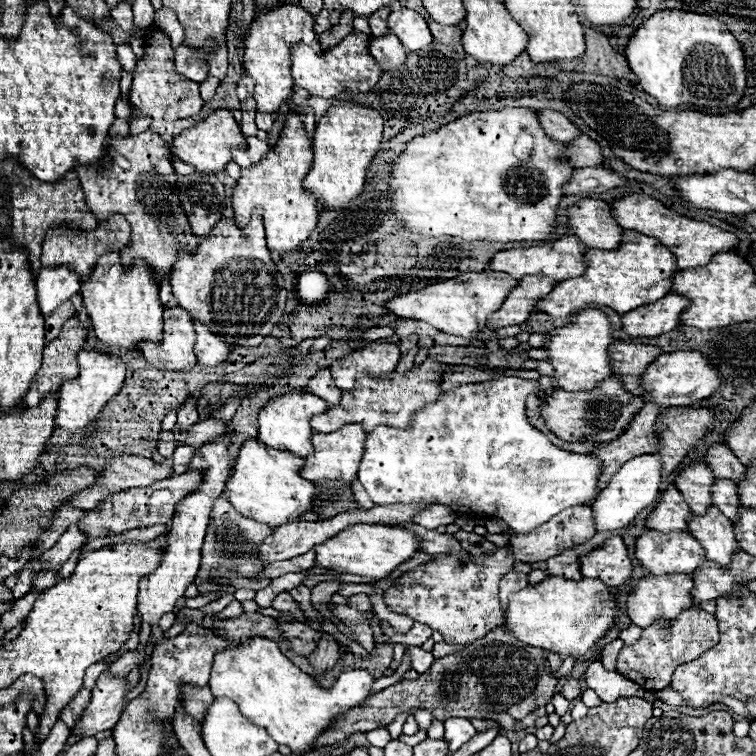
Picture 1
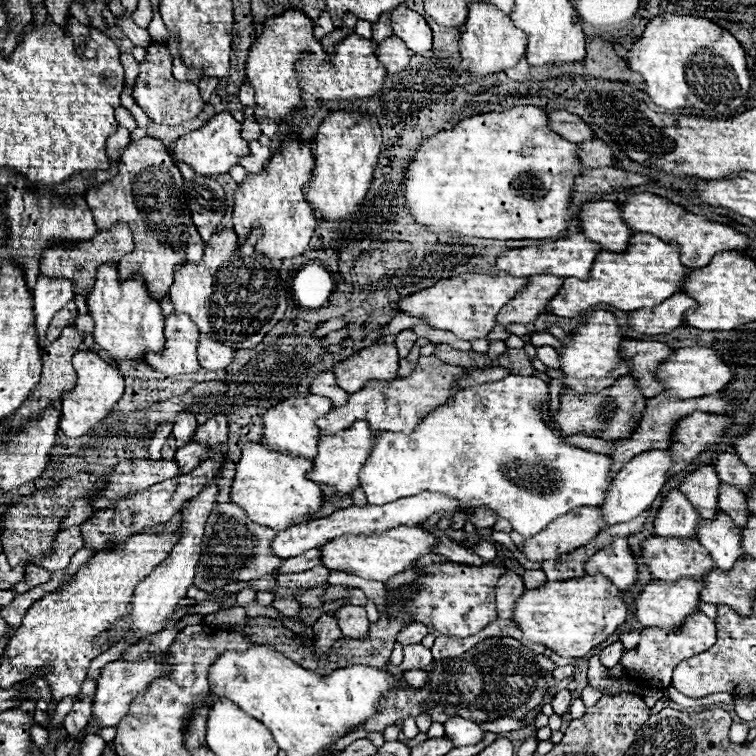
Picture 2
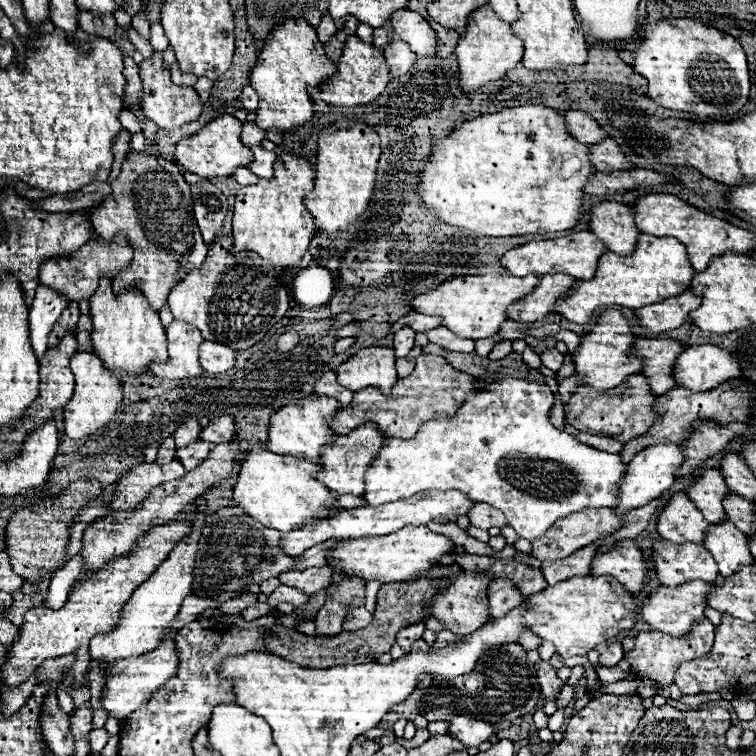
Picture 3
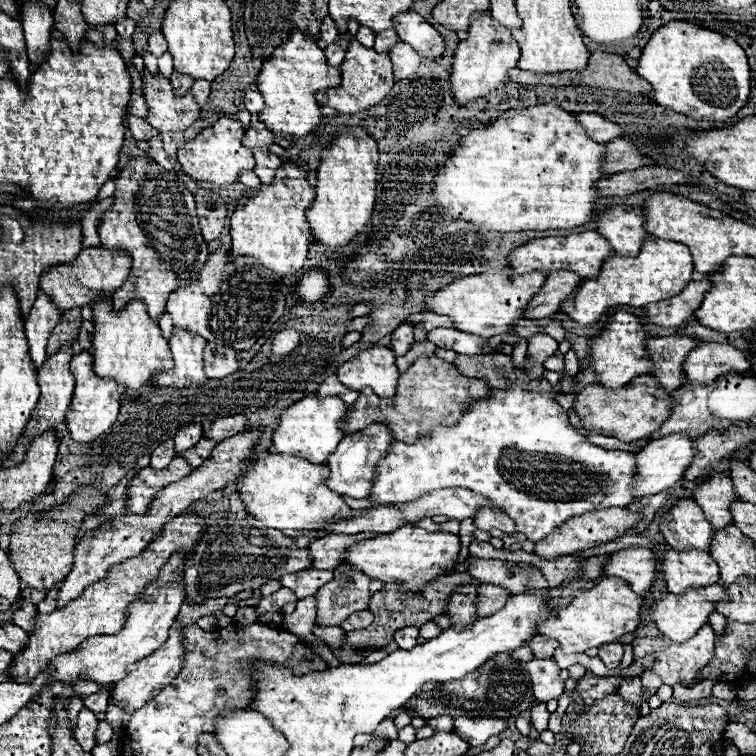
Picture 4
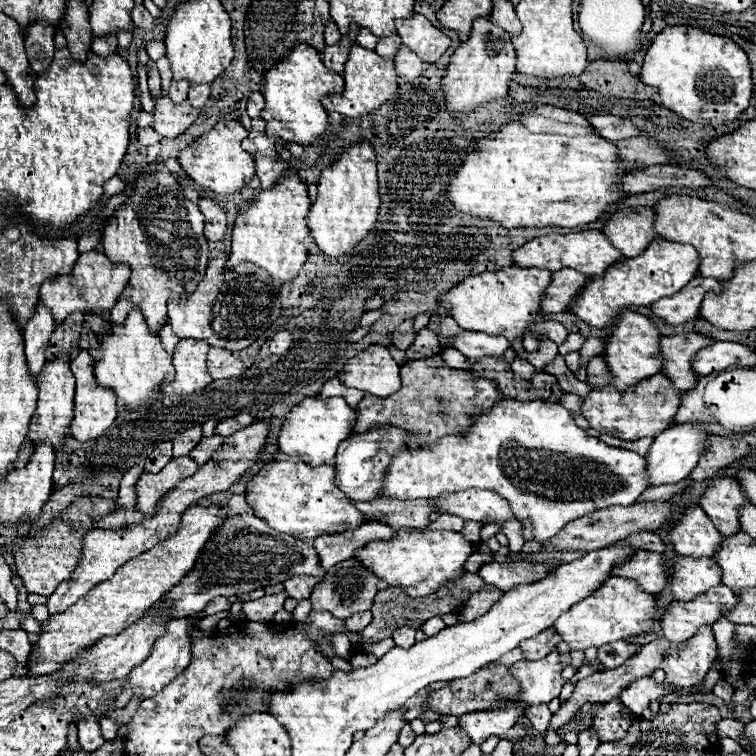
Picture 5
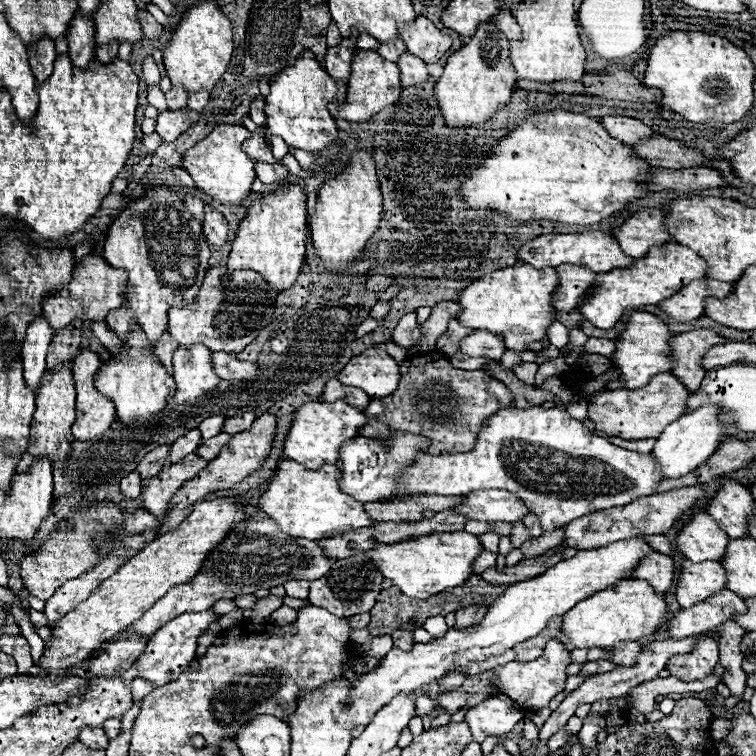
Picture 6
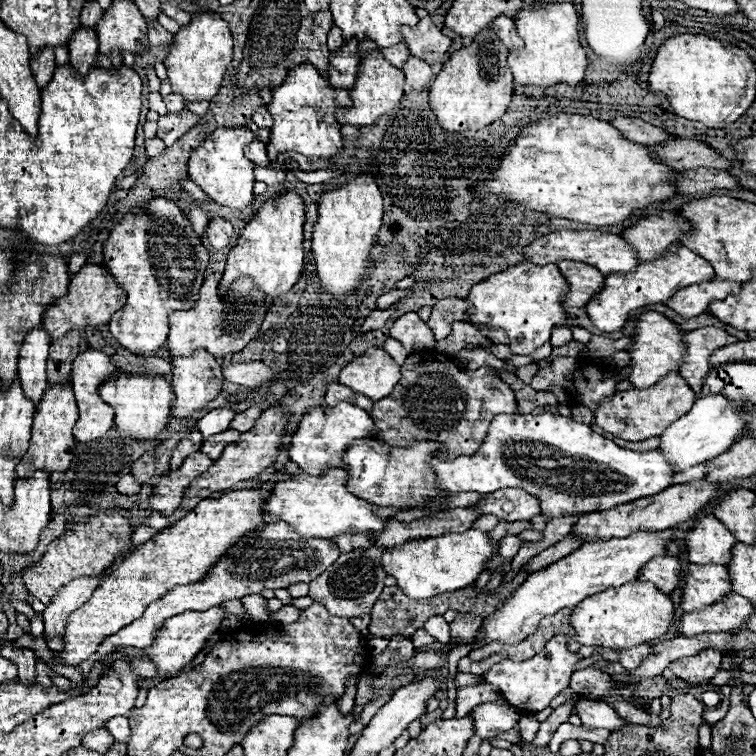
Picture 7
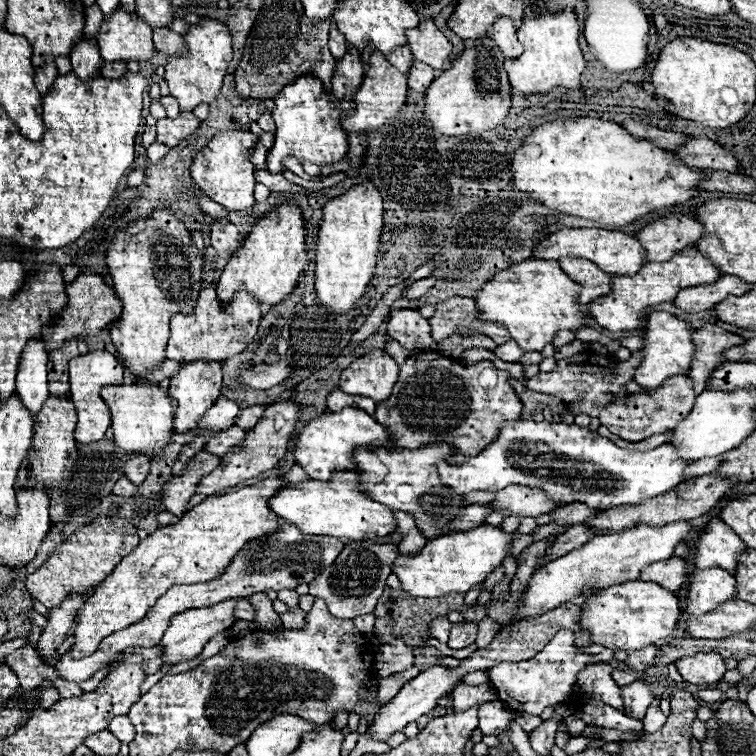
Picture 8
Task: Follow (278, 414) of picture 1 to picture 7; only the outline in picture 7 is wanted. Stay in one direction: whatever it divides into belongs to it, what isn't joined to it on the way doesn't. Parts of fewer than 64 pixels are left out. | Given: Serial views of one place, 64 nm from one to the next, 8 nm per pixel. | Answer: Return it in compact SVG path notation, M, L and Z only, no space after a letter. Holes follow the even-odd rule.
M338 404L338 406L320 406L314 410L308 410L304 418L300 420L298 430L292 436L290 442L290 460L296 462L306 474L322 476L330 468L342 466L344 450L352 444L352 440L358 438L374 438L378 434L376 424L368 416L366 410L352 406L352 404Z

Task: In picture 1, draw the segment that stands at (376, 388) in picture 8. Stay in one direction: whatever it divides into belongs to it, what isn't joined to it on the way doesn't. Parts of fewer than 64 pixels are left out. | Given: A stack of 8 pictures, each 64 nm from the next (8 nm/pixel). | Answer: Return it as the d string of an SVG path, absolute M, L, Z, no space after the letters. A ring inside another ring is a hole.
M372 342L362 350L356 350L332 364L334 368L334 382L340 390L354 390L356 374L370 374L370 376L384 376L396 370L400 360L400 350L396 344L388 342Z

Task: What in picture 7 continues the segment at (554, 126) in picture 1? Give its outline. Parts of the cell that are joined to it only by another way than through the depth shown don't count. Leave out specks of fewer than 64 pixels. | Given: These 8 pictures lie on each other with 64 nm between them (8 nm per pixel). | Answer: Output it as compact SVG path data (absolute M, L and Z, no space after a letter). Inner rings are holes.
M616 118L612 120L612 124L624 134L624 138L634 140L638 144L648 144L648 146L656 146L656 144L664 144L668 140L676 140L672 134L646 124L644 120L638 118Z

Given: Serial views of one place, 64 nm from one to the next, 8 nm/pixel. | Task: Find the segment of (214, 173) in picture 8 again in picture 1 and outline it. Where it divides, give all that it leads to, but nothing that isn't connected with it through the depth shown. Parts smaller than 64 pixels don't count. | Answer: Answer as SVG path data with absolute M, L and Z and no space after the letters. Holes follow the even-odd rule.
M228 110L214 112L214 116L208 116L198 126L188 128L188 132L182 132L172 140L172 154L178 160L196 166L198 172L206 174L226 170L228 162L232 162L232 150L244 150L244 148L248 148L246 138L240 132L240 124L232 118L232 112Z

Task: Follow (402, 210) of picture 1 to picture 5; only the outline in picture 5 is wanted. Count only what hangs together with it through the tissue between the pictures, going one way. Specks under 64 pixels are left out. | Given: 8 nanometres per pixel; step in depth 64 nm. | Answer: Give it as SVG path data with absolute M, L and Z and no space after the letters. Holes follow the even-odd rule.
M542 106L504 124L500 132L488 134L476 144L476 148L470 148L460 166L460 174L450 178L448 198L456 210L482 218L490 216L490 220L496 220L504 228L574 228L596 222L610 204L630 196L620 188L622 178L630 172L620 168L620 162L616 144L602 138L584 116L554 106Z

